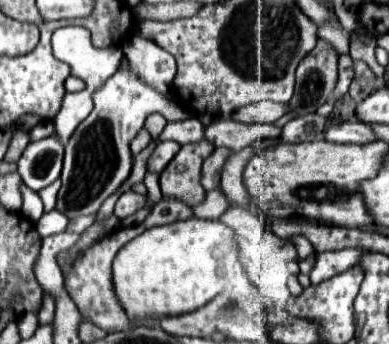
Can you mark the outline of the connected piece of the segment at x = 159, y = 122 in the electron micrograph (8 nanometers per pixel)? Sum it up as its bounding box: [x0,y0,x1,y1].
[146,114,168,142]

